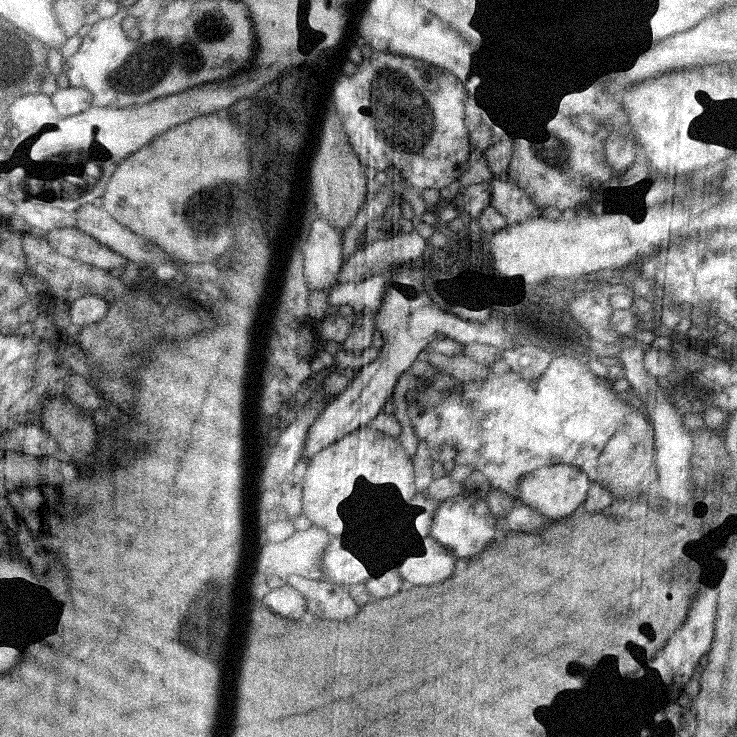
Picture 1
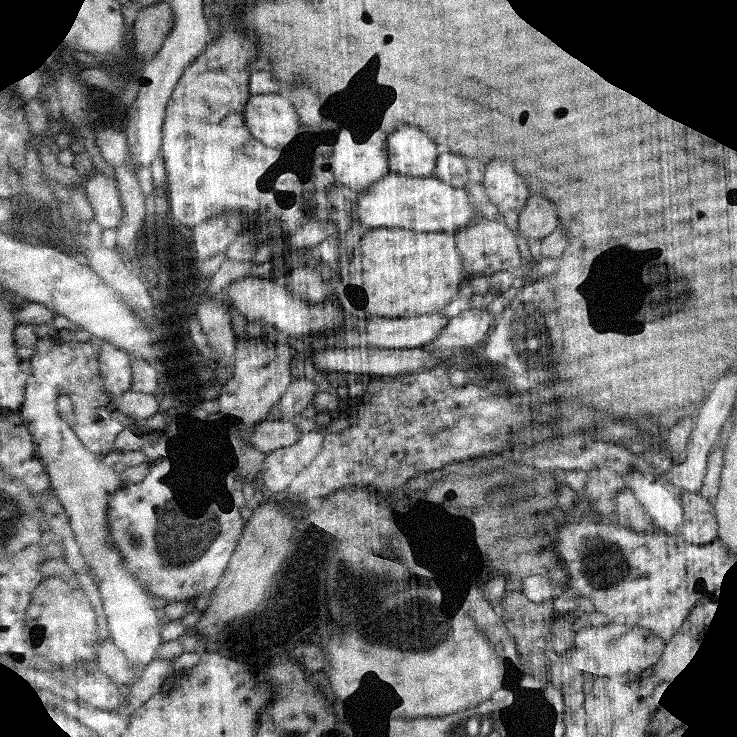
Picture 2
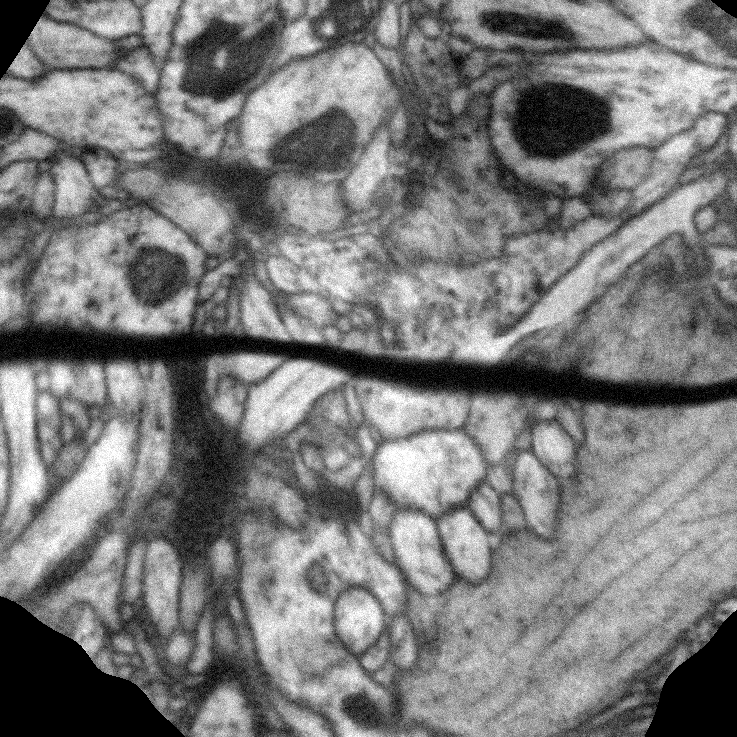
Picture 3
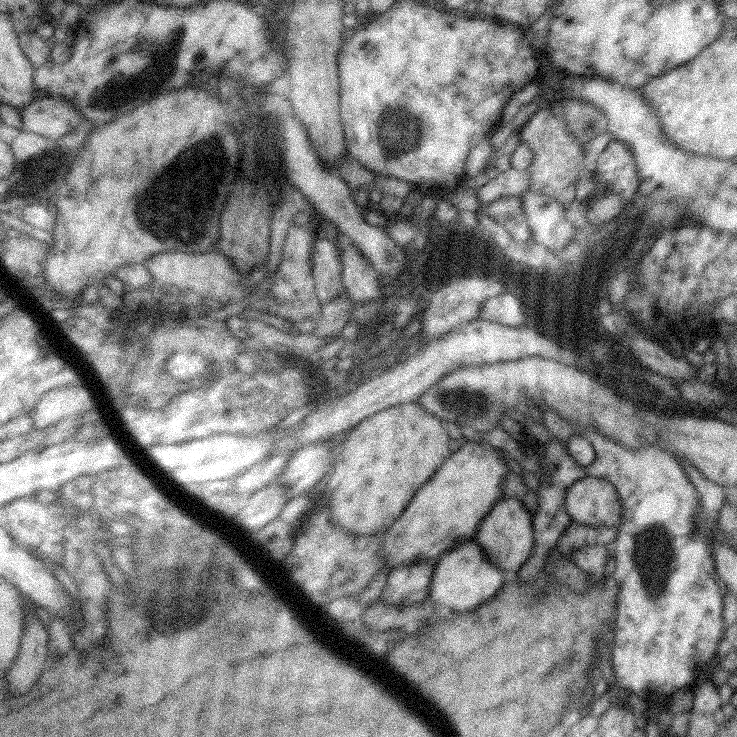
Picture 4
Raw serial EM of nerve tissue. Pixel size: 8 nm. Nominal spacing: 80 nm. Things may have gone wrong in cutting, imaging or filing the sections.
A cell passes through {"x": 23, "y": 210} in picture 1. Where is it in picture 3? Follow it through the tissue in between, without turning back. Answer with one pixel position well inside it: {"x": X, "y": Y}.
{"x": 387, "y": 28}

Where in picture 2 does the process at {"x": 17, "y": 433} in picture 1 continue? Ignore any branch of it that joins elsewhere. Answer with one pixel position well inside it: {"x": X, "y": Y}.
{"x": 627, "y": 510}

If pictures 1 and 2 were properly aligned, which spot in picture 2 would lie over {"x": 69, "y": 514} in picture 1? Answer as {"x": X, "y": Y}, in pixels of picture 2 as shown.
{"x": 666, "y": 445}

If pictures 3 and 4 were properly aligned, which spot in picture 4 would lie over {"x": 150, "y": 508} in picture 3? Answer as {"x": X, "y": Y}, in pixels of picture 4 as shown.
{"x": 591, "y": 292}

